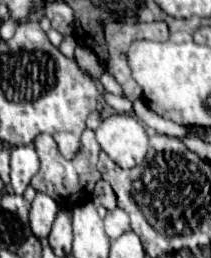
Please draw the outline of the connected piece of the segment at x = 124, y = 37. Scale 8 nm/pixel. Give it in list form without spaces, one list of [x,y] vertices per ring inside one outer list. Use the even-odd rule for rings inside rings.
[[[111,22],[103,26],[109,60],[107,60],[107,72],[121,84],[125,90],[125,96],[129,100],[141,98],[141,88],[133,80],[131,70],[127,68],[127,48],[133,40],[145,38],[145,40],[167,40],[169,30],[165,22],[137,22],[137,24],[123,24],[123,22]]]

